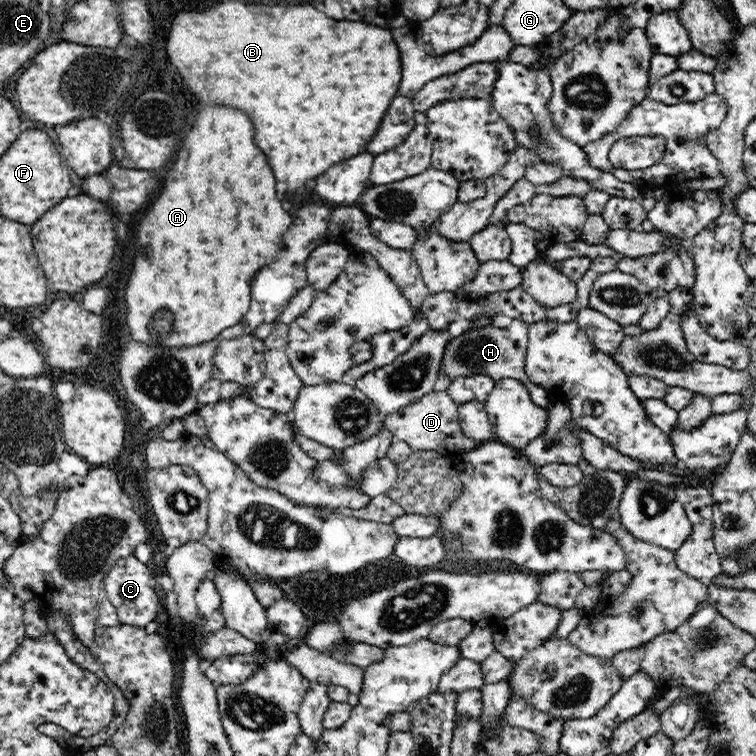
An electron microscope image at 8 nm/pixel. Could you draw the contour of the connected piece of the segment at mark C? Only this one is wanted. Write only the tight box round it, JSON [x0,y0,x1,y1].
[105,554,160,628]

